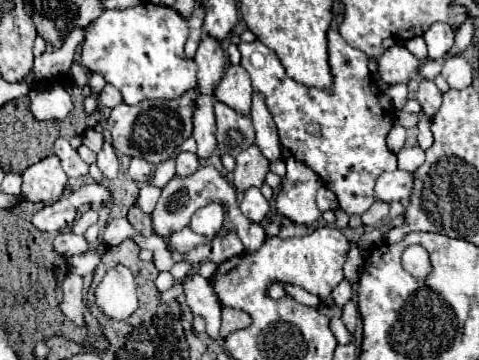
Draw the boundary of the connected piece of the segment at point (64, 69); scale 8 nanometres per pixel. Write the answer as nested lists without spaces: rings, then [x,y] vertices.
[[[76,27],[70,35],[68,41],[54,51],[46,51],[44,55],[36,57],[34,61],[34,75],[40,81],[54,81],[60,77],[66,77],[72,65],[72,57],[74,57],[74,49],[78,43],[84,41],[84,29]]]

